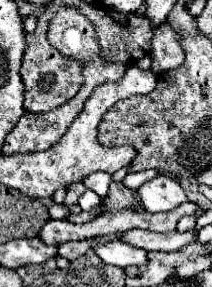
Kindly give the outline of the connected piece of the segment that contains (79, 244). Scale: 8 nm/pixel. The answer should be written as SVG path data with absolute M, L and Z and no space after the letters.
M113 233L105 236L91 238L91 240L74 241L58 244L58 255L73 262L84 255L86 251L92 249L96 244L106 244L115 240L119 240L122 233Z

